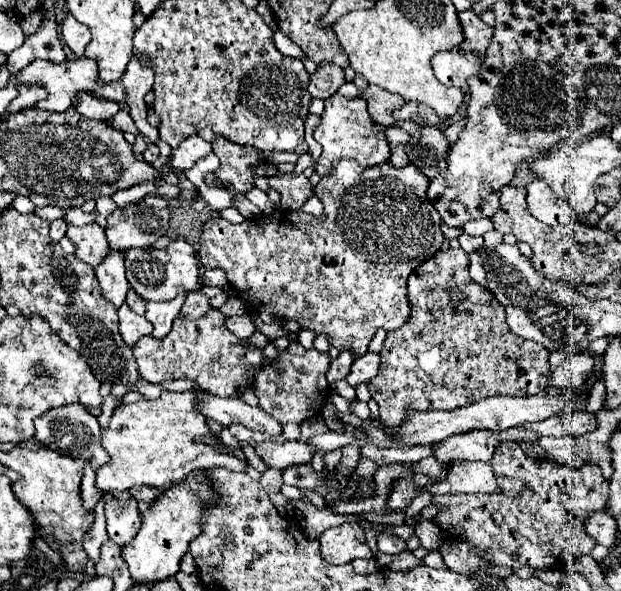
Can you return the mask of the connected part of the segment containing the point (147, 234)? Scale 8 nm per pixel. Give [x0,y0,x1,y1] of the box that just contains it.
[106,201,170,249]

